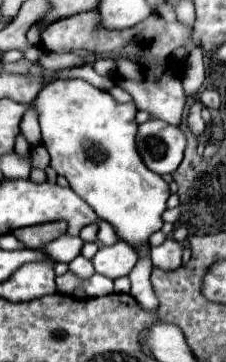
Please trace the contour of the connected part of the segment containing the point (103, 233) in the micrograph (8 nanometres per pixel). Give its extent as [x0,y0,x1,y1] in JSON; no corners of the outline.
[97,220,118,245]

